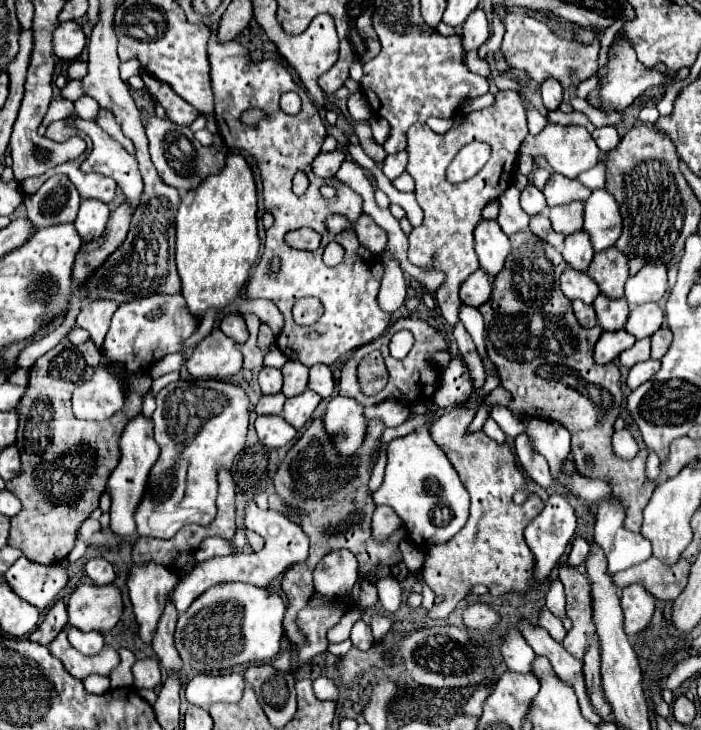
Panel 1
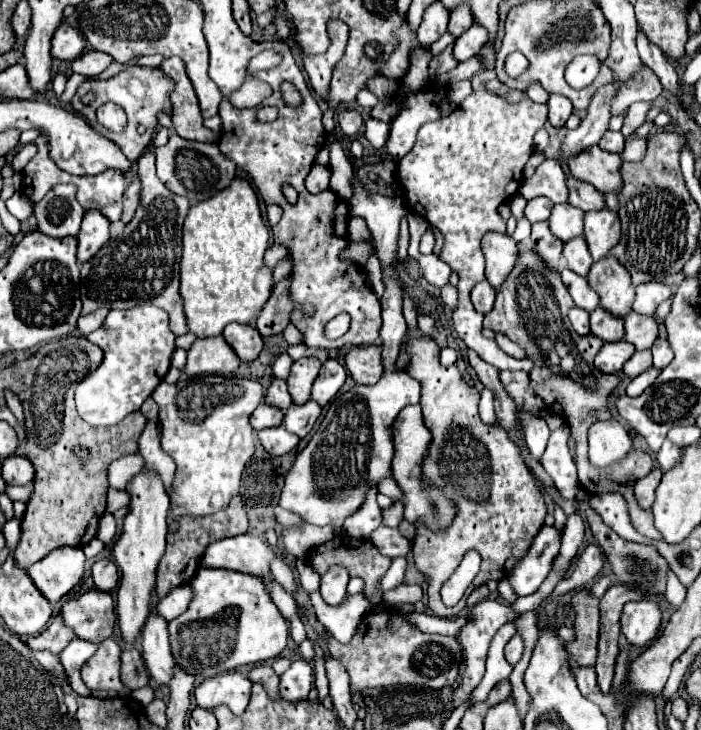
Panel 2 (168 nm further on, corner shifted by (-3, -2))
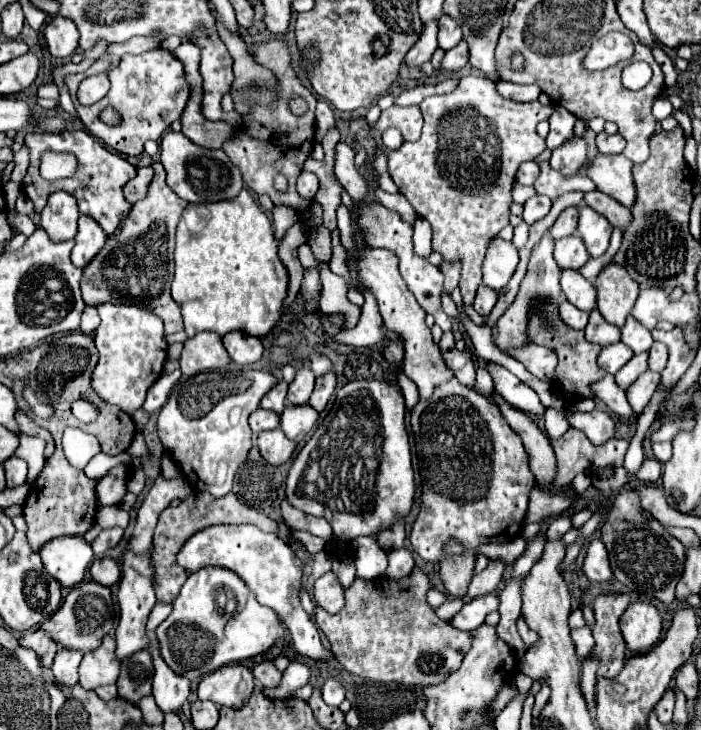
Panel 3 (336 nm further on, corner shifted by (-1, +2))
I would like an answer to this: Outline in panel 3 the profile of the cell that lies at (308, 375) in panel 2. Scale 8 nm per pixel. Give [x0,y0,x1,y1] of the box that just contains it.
[286,368,316,406]

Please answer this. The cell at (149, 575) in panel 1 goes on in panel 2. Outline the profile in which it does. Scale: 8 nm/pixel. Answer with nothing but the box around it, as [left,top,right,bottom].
[142,594,174,686]

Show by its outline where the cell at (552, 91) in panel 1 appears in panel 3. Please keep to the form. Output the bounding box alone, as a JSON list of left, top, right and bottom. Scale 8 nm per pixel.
[546,106,576,150]

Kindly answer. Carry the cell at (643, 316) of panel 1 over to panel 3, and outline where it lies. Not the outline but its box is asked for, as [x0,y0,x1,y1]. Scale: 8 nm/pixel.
[622,316,652,354]

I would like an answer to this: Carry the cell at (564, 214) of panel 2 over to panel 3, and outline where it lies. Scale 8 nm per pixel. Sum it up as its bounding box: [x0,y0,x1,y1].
[550,208,578,240]

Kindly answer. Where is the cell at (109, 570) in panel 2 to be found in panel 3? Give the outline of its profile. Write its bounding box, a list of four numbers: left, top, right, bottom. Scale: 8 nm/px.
[90,558,120,586]

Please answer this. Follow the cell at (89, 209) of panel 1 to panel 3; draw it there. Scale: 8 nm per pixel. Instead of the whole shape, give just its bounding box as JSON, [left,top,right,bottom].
[72,218,106,268]

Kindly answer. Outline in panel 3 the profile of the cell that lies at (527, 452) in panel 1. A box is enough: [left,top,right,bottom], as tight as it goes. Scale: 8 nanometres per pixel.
[486,362,544,416]

